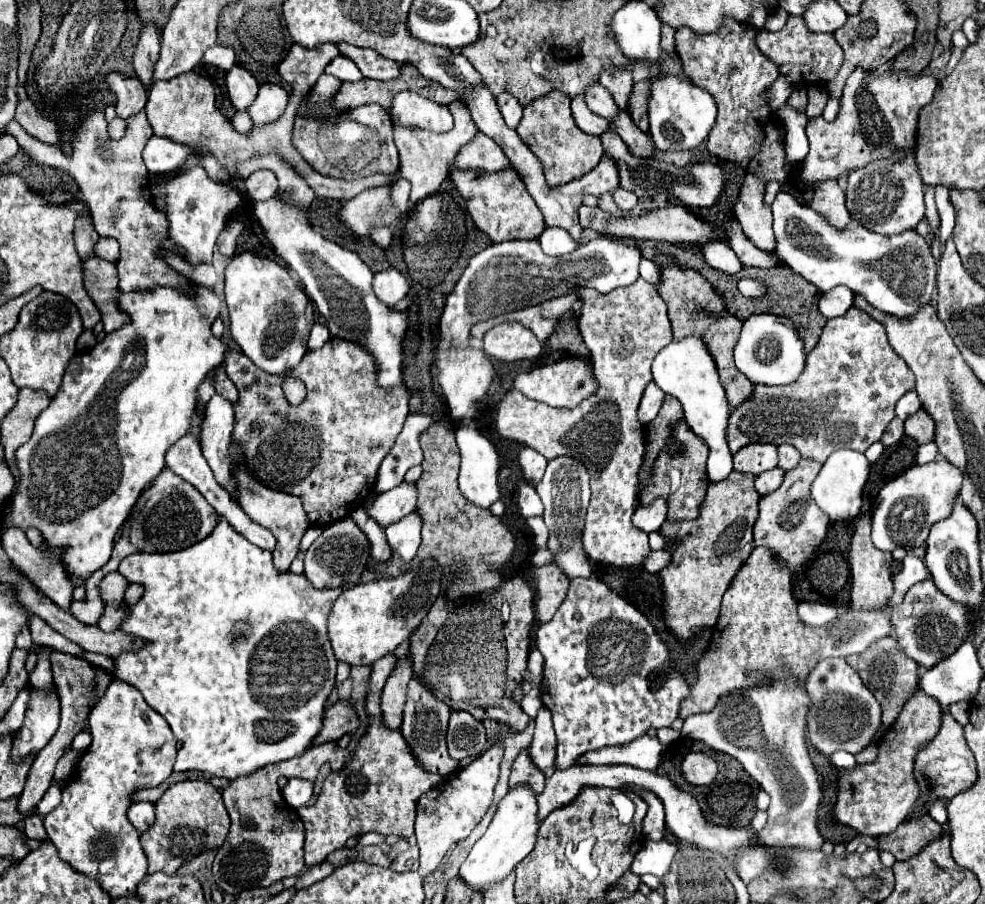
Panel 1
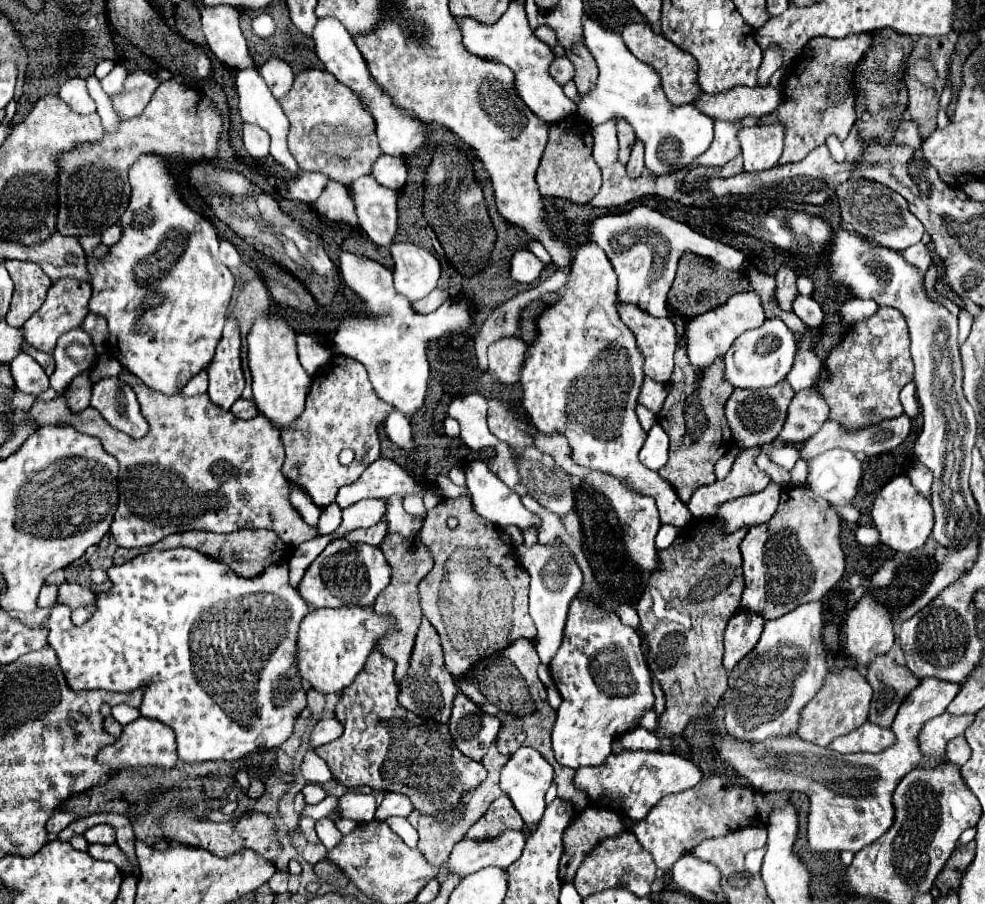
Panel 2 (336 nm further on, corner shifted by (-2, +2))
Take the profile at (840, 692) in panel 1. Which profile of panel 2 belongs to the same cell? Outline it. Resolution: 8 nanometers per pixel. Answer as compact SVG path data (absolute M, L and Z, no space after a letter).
M843 668L839 672L829 672L823 688L815 694L815 698L801 710L797 736L801 740L813 742L817 746L829 746L835 738L849 734L867 722L871 702L871 686L865 676L855 668Z

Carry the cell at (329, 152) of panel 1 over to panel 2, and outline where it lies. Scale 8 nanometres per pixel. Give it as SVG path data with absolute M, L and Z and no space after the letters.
M303 70L295 76L291 90L279 100L289 118L289 152L303 172L323 172L331 180L351 184L371 172L373 162L381 156L377 148L375 120L365 112L353 90L333 80L323 70Z

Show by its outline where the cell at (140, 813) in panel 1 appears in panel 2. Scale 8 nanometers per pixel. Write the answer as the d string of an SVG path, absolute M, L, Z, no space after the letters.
M97 824L89 828L83 836L89 844L115 844L115 830L109 824Z

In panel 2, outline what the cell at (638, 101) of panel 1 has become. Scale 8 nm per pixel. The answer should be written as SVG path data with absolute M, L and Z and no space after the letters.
M625 120L617 122L617 138L619 138L619 156L617 156L617 160L621 164L627 164L629 152L633 148L635 132L633 132L633 128L629 128L629 124L625 124Z

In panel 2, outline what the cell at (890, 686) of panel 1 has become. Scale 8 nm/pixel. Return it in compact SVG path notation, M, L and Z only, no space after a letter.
M889 654L873 660L867 670L867 682L873 688L869 722L885 728L891 728L901 702L919 684L919 680L905 666L895 664Z

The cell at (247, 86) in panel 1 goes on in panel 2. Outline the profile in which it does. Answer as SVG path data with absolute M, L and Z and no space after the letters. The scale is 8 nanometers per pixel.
M243 125L243 144L253 160L263 160L269 156L269 134L257 125Z

